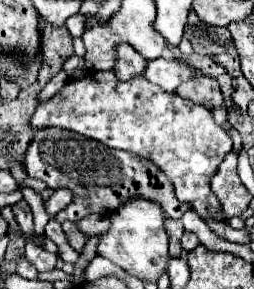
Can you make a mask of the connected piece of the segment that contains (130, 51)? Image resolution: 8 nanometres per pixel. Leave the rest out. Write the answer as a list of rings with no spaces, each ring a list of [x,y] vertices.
[[[128,43],[116,45],[116,65],[114,73],[120,81],[128,81],[134,75],[142,75],[146,69],[146,59]]]

